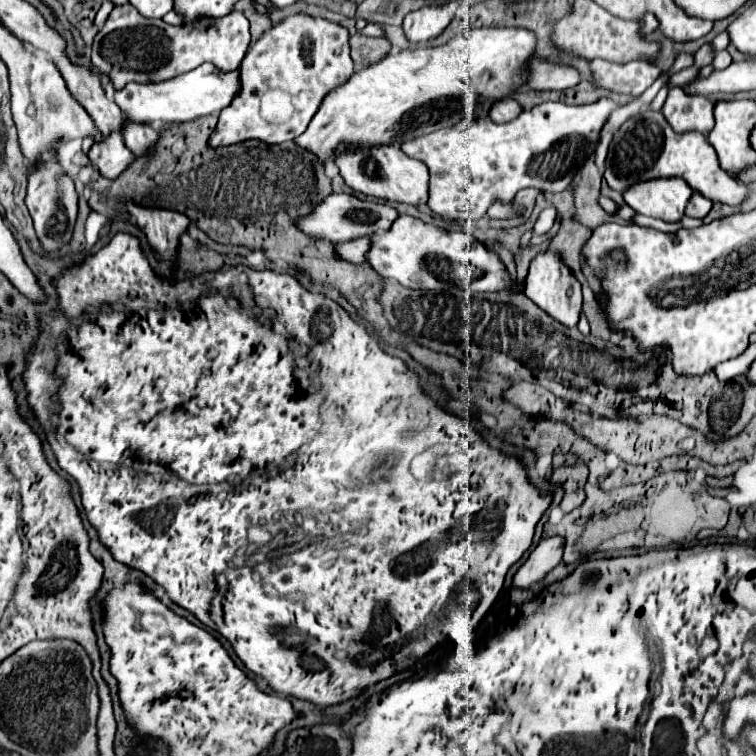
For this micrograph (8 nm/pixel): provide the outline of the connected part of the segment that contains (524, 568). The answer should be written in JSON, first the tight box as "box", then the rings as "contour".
{"box":[513,535,565,591],"contour":[[[557,535],[549,537],[549,539],[541,539],[539,545],[531,551],[529,559],[515,573],[513,585],[517,589],[529,591],[537,583],[541,583],[549,575],[549,571],[553,571],[553,567],[557,567],[561,563],[563,543],[565,543],[563,537],[557,537]]]}

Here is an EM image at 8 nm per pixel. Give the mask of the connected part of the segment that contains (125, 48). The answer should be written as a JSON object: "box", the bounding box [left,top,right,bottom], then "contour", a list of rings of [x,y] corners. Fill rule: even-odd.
{"box":[91,5,249,91],"contour":[[[133,5],[115,7],[105,27],[95,35],[91,63],[95,71],[107,75],[119,91],[129,81],[155,83],[187,73],[201,63],[213,63],[223,71],[235,71],[249,47],[249,27],[235,27],[235,11],[225,17],[205,19],[199,25],[167,25],[163,19],[147,19]]]}

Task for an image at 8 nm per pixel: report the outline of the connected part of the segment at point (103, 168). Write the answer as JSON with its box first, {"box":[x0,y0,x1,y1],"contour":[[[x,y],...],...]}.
{"box":[89,133,135,179],"contour":[[[113,133],[113,135],[105,137],[103,143],[95,143],[91,147],[89,159],[97,165],[97,169],[103,177],[117,179],[135,161],[135,155],[131,155],[131,151],[127,151],[123,137],[119,133]]]}

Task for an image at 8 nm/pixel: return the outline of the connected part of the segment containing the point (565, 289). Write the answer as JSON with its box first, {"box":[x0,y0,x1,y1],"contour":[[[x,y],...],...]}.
{"box":[523,251,583,327],"contour":[[[545,251],[543,255],[537,255],[531,261],[529,275],[525,279],[525,291],[523,291],[539,309],[543,309],[547,315],[551,315],[555,321],[563,323],[565,327],[577,327],[579,315],[581,315],[581,305],[583,305],[583,295],[581,295],[581,283],[577,277],[561,263],[557,253]]]}

